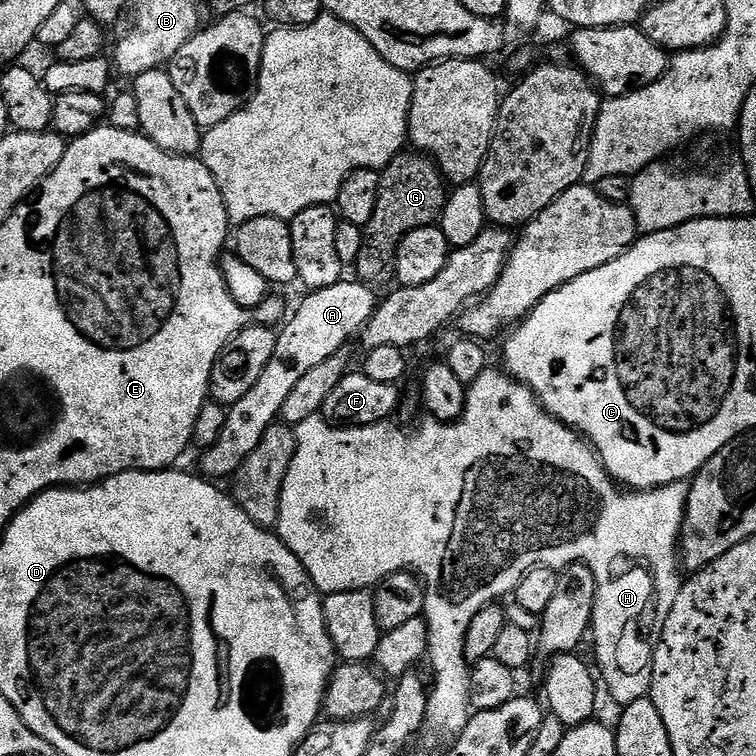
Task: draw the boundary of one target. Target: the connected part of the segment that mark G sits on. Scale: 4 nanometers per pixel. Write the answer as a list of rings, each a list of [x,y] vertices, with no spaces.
[[[405,150],[394,157],[380,172],[378,206],[374,206],[374,218],[364,228],[362,254],[356,259],[355,275],[369,286],[391,281],[396,274],[396,251],[402,238],[412,228],[433,227],[449,195],[444,175],[432,157],[415,150]]]

